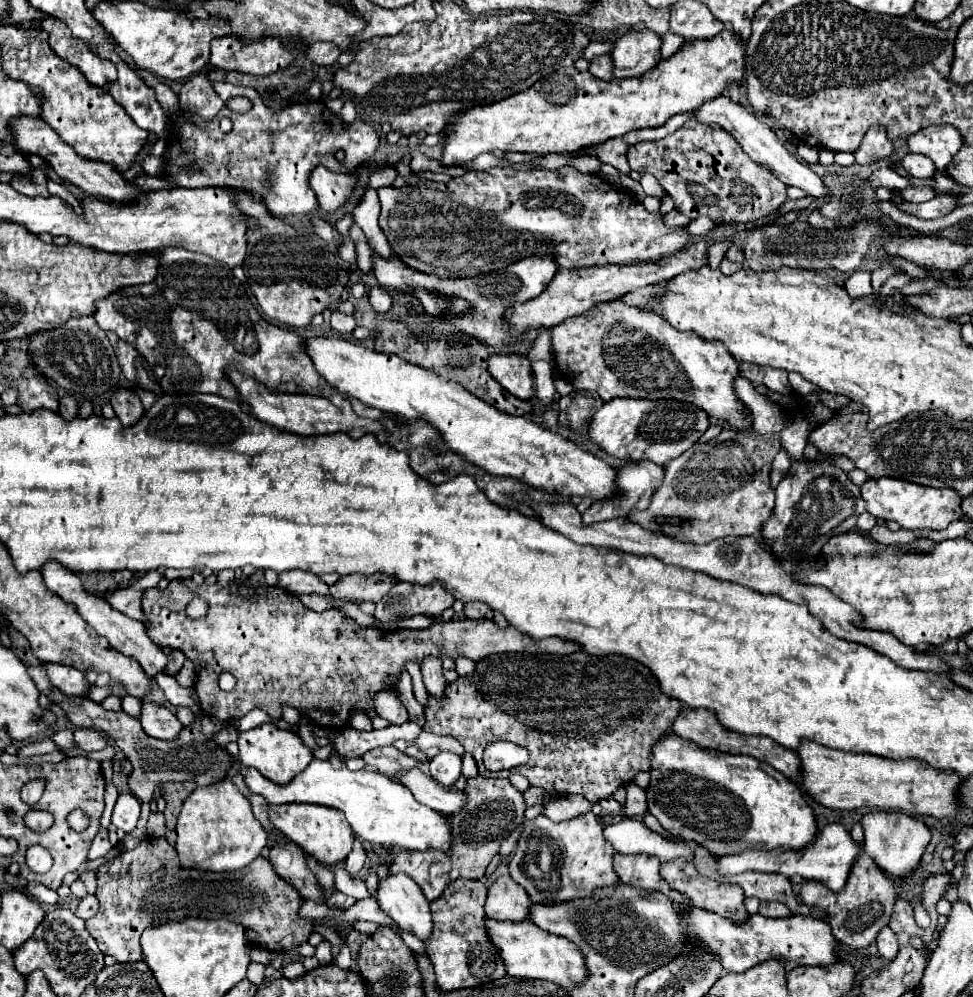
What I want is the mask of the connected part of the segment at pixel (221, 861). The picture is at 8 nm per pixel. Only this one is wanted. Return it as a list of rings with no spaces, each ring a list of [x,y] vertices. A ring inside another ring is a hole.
[[[223,779],[219,783],[197,787],[183,803],[177,819],[177,855],[185,869],[209,869],[209,871],[233,871],[243,869],[257,859],[267,845],[267,833],[251,811],[249,799],[231,783]]]

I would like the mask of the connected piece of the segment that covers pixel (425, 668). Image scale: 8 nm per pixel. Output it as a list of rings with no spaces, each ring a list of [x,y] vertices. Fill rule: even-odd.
[[[427,655],[421,661],[421,673],[423,673],[423,683],[427,687],[427,691],[433,697],[443,697],[443,689],[447,685],[445,677],[443,677],[443,667],[441,667],[441,659]]]

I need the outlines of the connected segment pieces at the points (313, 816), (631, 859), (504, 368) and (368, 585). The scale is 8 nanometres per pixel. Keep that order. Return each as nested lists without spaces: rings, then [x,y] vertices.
[[[289,803],[289,805],[269,805],[269,819],[271,823],[283,831],[283,835],[299,845],[305,853],[315,857],[323,865],[335,865],[345,861],[353,847],[355,833],[347,825],[343,813],[323,805],[309,805],[309,803]]]
[[[615,851],[613,867],[623,883],[639,885],[647,891],[661,891],[667,893],[673,901],[681,901],[683,905],[689,905],[687,897],[681,893],[673,893],[673,889],[667,889],[667,883],[659,877],[659,859],[649,857],[645,853],[639,855],[623,855]]]
[[[523,355],[489,357],[489,373],[499,385],[519,399],[531,399],[535,393],[531,363]]]
[[[375,573],[371,577],[351,575],[351,577],[341,577],[329,589],[335,599],[363,599],[363,601],[377,603],[381,597],[389,593],[389,589],[395,583],[397,583],[395,577],[383,575],[383,573]]]

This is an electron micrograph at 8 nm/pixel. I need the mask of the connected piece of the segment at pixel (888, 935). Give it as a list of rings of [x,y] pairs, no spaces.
[[[883,927],[877,933],[877,949],[879,949],[881,957],[885,957],[889,961],[895,959],[895,955],[897,955],[897,937],[889,927]]]

